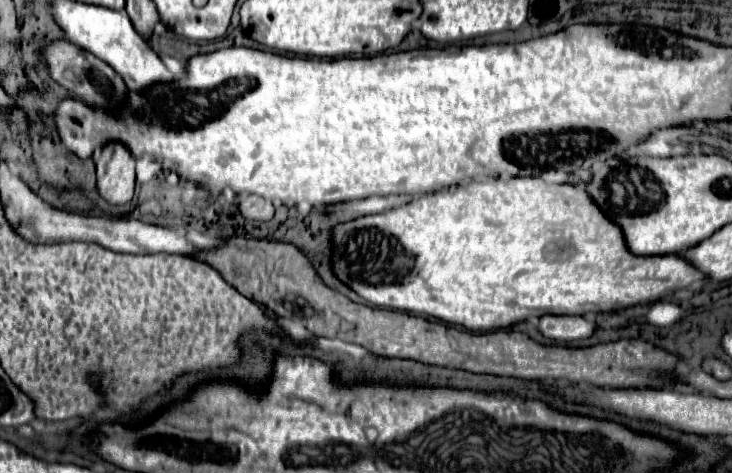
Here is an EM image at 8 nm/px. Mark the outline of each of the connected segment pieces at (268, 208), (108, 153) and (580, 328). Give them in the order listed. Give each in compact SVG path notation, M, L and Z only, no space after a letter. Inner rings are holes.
M250 194L240 200L240 212L248 220L270 220L274 216L274 206L270 200L258 194Z
M108 142L96 156L98 190L112 204L126 204L134 194L134 156L122 142Z
M542 316L540 318L540 332L548 338L554 338L558 342L572 342L572 340L582 340L590 338L594 334L594 320L588 320L584 316ZM590 326L590 330L588 330Z

